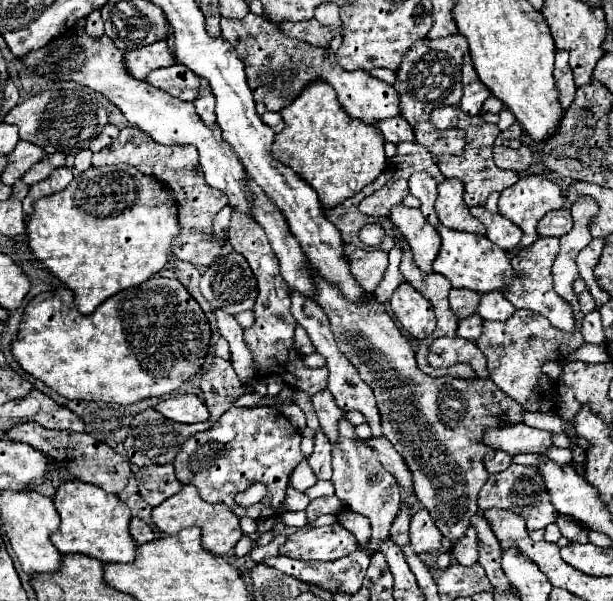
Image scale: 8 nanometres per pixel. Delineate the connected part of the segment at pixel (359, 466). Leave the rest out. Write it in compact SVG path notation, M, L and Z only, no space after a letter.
M342 418L338 426L340 426L340 440L332 446L332 466L334 466L332 484L342 504L346 504L352 512L366 516L370 520L372 534L370 534L368 546L362 550L372 556L380 552L380 544L390 536L388 534L390 524L400 508L400 486L394 480L394 476L390 476L390 472L386 472L382 464L378 464L378 458L374 456L374 452L370 452L366 444L356 440L356 432L350 422Z

